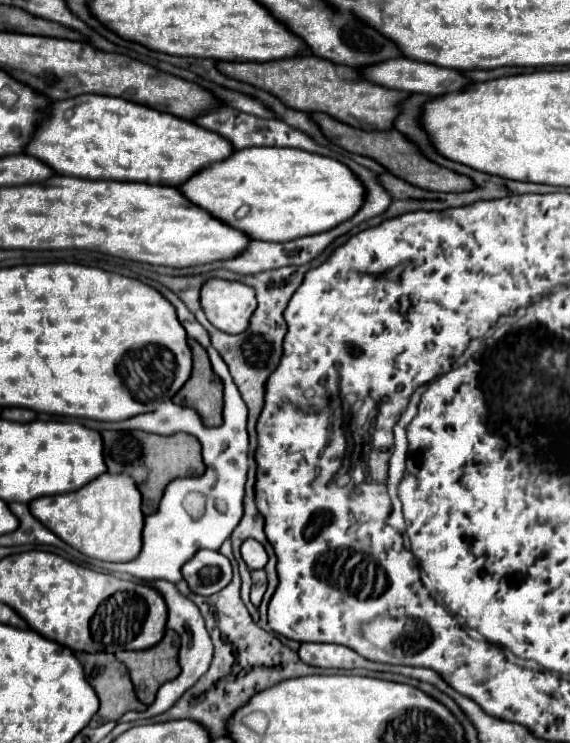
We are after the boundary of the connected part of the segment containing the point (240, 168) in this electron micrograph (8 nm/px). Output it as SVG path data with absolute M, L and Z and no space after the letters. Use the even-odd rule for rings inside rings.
M243 148L235 150L225 160L213 162L191 180L183 182L179 186L179 192L193 204L201 206L205 212L209 212L213 218L233 224L233 228L243 232L251 240L267 240L267 242L283 242L283 240L295 240L301 236L309 236L315 232L327 232L341 224L343 220L351 218L363 204L363 184L357 180L351 170L327 156L311 154L297 148ZM247 205L249 212L245 218L237 220L235 213L241 206Z

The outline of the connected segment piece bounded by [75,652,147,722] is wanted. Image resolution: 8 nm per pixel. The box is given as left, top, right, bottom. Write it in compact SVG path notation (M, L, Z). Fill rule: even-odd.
M75 652L75 656L79 658L79 662L83 664L85 670L85 678L87 682L93 686L93 690L97 692L99 700L101 700L101 708L97 710L97 720L99 722L109 722L109 720L119 720L125 712L129 710L145 710L147 706L143 702L139 702L139 698L135 696L127 666L123 662L119 662L113 654L87 654L87 652Z

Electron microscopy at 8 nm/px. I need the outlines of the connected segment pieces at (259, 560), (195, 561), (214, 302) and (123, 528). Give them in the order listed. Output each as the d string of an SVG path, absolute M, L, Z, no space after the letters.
M245 540L241 544L241 556L243 556L245 564L249 566L249 570L265 568L265 564L267 564L267 552L257 540Z
M199 550L181 568L181 574L183 580L189 584L191 592L211 596L231 582L231 564L221 552Z
M209 278L199 300L209 322L227 334L243 332L257 308L253 288L223 278Z
M101 474L83 488L57 496L43 496L29 504L31 514L79 552L107 562L129 562L141 550L143 512L141 494L131 476Z

